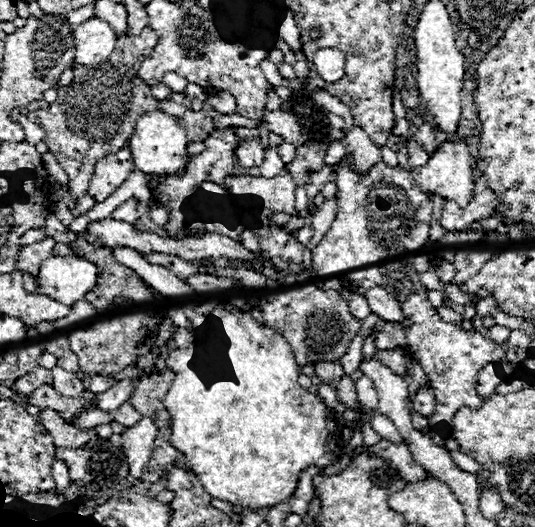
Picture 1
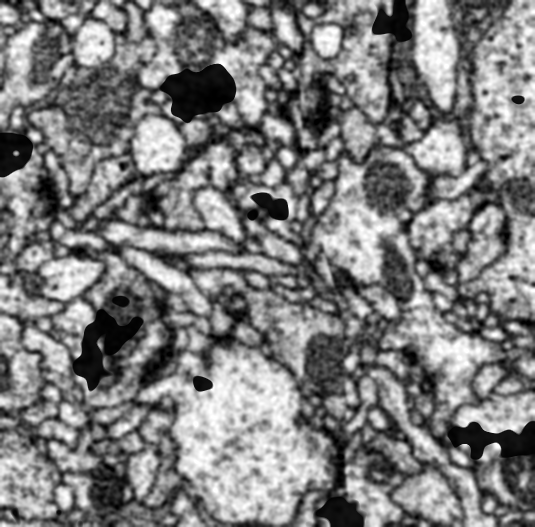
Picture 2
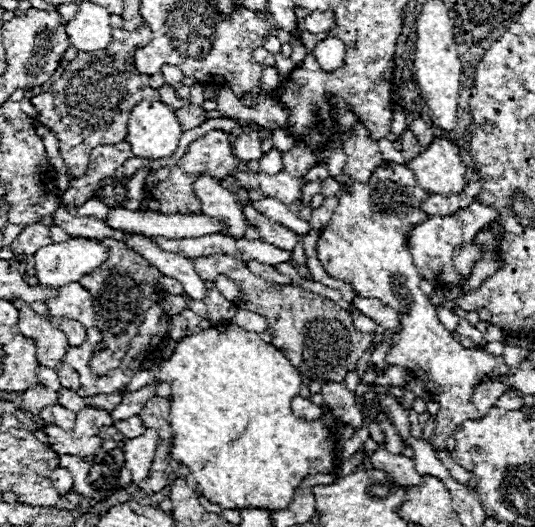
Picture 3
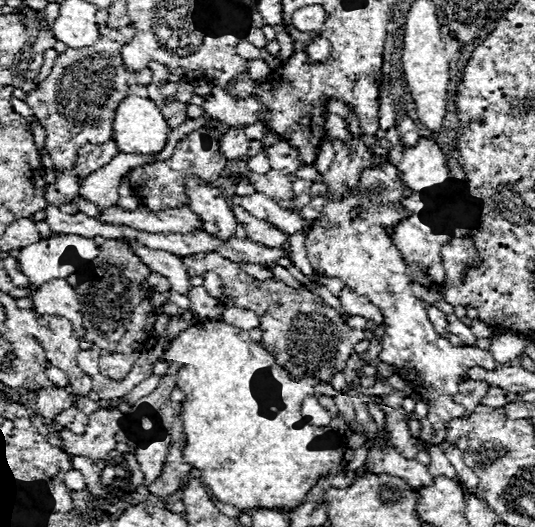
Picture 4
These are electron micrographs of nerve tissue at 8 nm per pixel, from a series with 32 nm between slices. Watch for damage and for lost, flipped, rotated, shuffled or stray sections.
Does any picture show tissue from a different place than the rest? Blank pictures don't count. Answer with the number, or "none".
none

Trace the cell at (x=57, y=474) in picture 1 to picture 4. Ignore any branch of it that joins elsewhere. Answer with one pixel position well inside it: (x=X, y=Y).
(x=75, y=482)

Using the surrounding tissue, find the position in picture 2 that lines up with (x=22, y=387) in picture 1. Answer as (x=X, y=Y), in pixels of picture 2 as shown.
(x=27, y=419)

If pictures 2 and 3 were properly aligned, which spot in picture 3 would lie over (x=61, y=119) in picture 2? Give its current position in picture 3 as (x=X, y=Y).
(x=59, y=104)

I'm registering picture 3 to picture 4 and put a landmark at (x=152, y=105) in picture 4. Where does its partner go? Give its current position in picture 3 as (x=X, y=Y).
(x=164, y=108)

